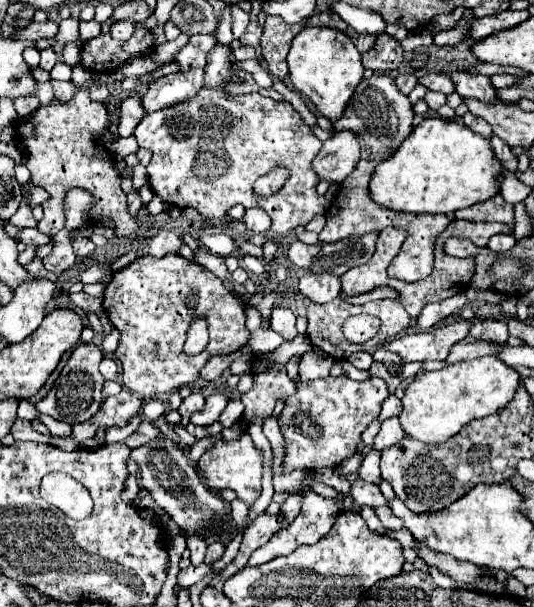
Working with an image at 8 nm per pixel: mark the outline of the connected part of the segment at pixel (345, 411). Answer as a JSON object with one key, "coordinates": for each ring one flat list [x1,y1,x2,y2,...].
{"coordinates":[[328,376,322,380,298,382,296,394,284,402,284,410,278,416,280,430,286,440,284,472,292,472,296,468,336,468,356,450,362,440,362,432,378,418,380,406,388,396,388,386,382,378,356,382,348,376]]}

